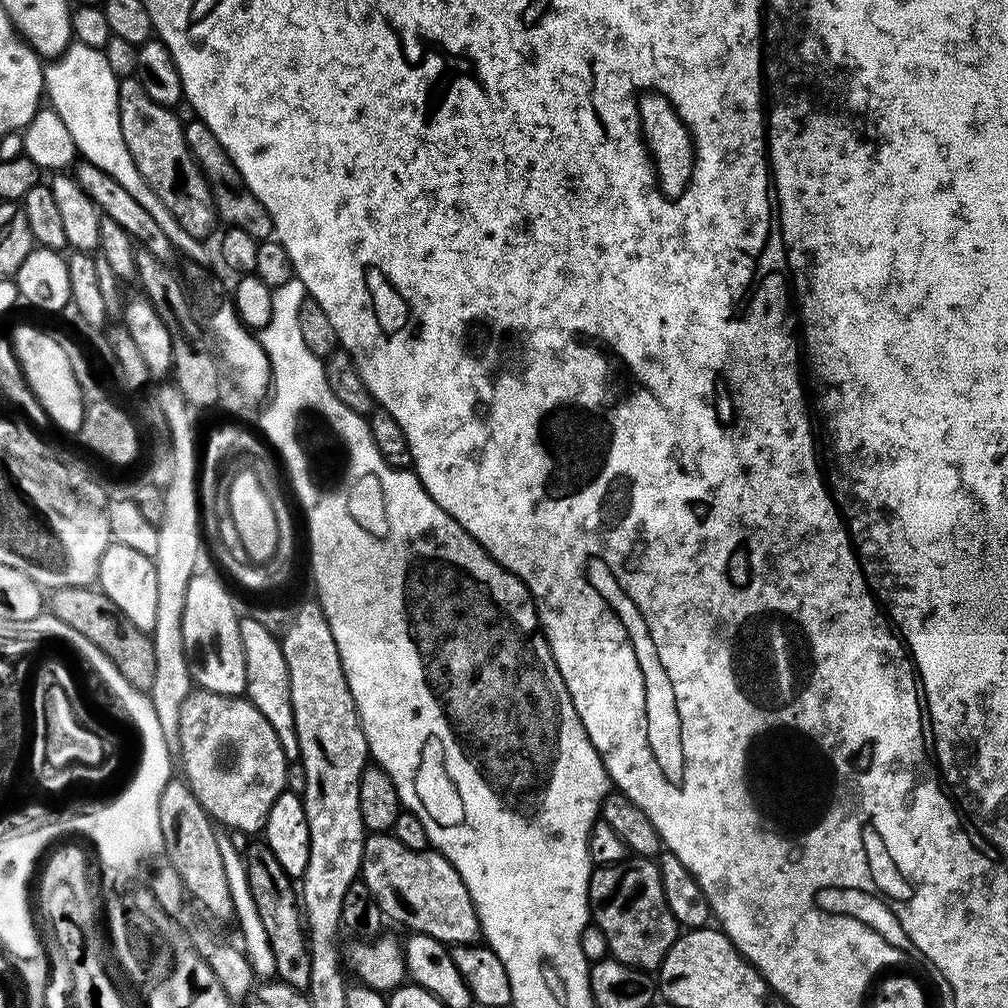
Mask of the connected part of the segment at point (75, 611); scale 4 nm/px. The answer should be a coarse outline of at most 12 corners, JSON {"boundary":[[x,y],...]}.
{"boundary":[[95,587],[55,589],[50,612],[94,642],[139,692],[151,635]]}

